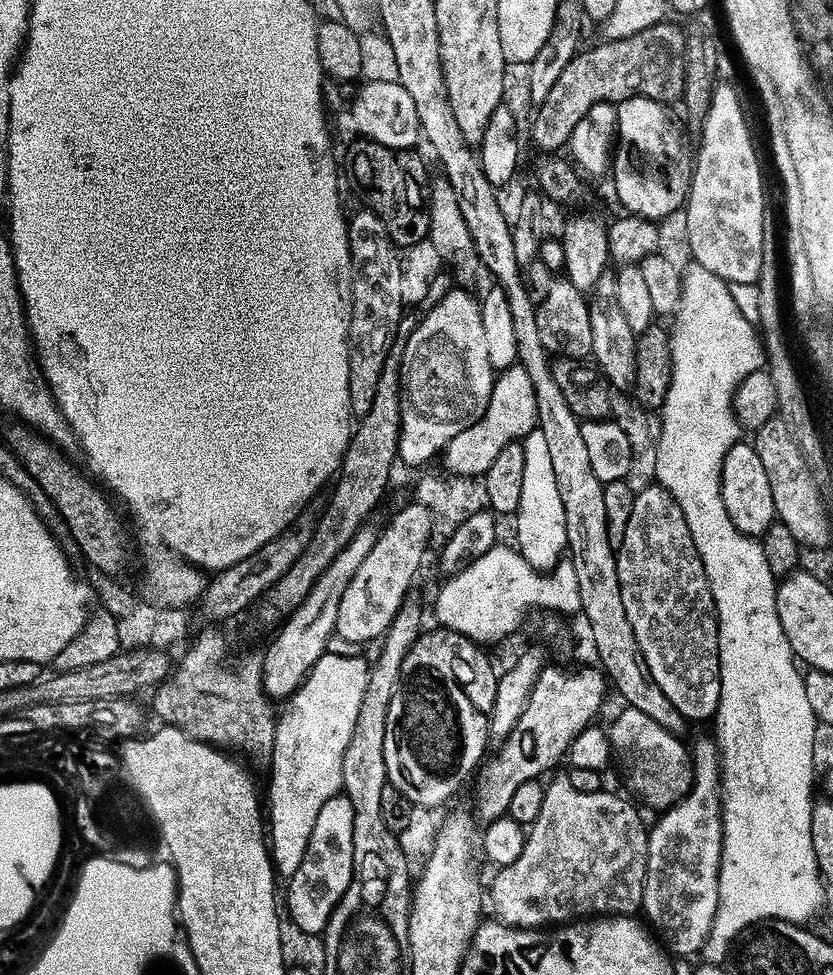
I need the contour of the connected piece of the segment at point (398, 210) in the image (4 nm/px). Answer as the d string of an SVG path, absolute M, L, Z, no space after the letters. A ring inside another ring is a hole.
M365 138L353 139L346 150L348 150L347 183L354 189L356 196L364 199L363 207L369 208L374 214L378 214L378 218L382 218L382 229L386 236L388 232L387 239L400 250L428 239L429 209L426 207L426 180L424 184L424 164L416 153L418 151L412 148L391 148Z

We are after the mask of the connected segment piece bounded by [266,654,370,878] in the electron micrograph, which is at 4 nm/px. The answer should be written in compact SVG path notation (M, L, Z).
M325 655L310 669L304 683L285 703L288 705L279 713L276 725L276 741L272 747L272 767L268 774L270 775L268 796L266 792L266 804L267 807L268 804L270 806L268 844L275 871L284 878L289 878L298 870L314 822L317 821L318 812L330 797L341 791L342 758L354 734L354 722L358 722L358 710L362 706L362 698L368 685L369 661L364 661L360 656L332 655Z

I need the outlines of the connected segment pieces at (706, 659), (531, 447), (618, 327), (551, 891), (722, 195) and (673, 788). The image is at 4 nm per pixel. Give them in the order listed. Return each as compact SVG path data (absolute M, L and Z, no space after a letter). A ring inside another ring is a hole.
M653 482L648 489L642 490L634 498L634 510L630 510L630 522L626 522L626 534L618 546L616 553L618 566L618 582L622 590L622 610L626 610L626 618L630 618L630 630L634 630L634 638L638 642L638 650L642 650L642 658L646 658L646 666L658 682L658 690L670 698L670 702L680 712L685 721L708 720L711 721L720 704L720 651L718 650L718 630L720 625L716 622L716 603L710 590L710 582L706 578L706 570L702 566L702 558L698 554L698 546L694 546L694 538L690 534L690 526L686 526L686 518L678 506L678 502L659 483Z
M538 428L523 437L525 467L522 472L522 493L519 506L514 514L516 519L516 542L518 550L528 564L537 571L549 571L559 563L565 551L567 540L565 530L565 510L562 509L561 495L554 482L553 467L550 463L550 450L546 438Z
M607 268L599 276L589 299L588 313L593 361L615 391L629 391L636 382L637 333L630 329L626 314L622 313L622 306L618 303L617 278L613 269Z
M560 774L560 776L554 777L552 781L547 781L544 788L544 797L542 798L541 812L538 814L537 820L530 825L530 831L524 841L522 854L518 854L518 858L513 860L511 864L503 865L497 871L500 873L493 878L492 890L490 886L490 908L492 904L493 910L497 912L495 915L509 926L519 925L521 922L527 922L532 926L548 926L553 922L568 922L573 918L599 918L609 914L614 916L632 916L639 910L640 904L643 905L645 903L644 879L648 869L648 833L649 829L646 824L644 828L644 820L640 817L639 810L630 801L623 800L622 797L615 796L614 793L607 792L607 790L599 792L574 790L574 786L570 786L567 775Z
M724 82L717 83L710 98L710 110L706 114L704 123L699 125L698 132L700 132L700 149L694 152L692 182L688 185L688 199L682 212L684 224L688 227L688 248L692 251L691 259L695 263L706 266L706 270L721 276L723 280L728 281L729 285L755 285L760 278L760 271L762 270L762 238L764 237L764 226L766 223L766 217L764 217L764 176L760 173L760 160L756 157L756 148L752 145L751 134L748 133L748 120L744 117L744 108L740 105L740 96L730 85L724 84Z
M623 707L611 728L608 728L609 749L616 760L625 786L636 794L646 805L656 808L655 811L667 811L680 801L692 789L693 770L691 753L686 744L682 744L675 733L670 733L659 726L654 719L643 714L637 708Z

